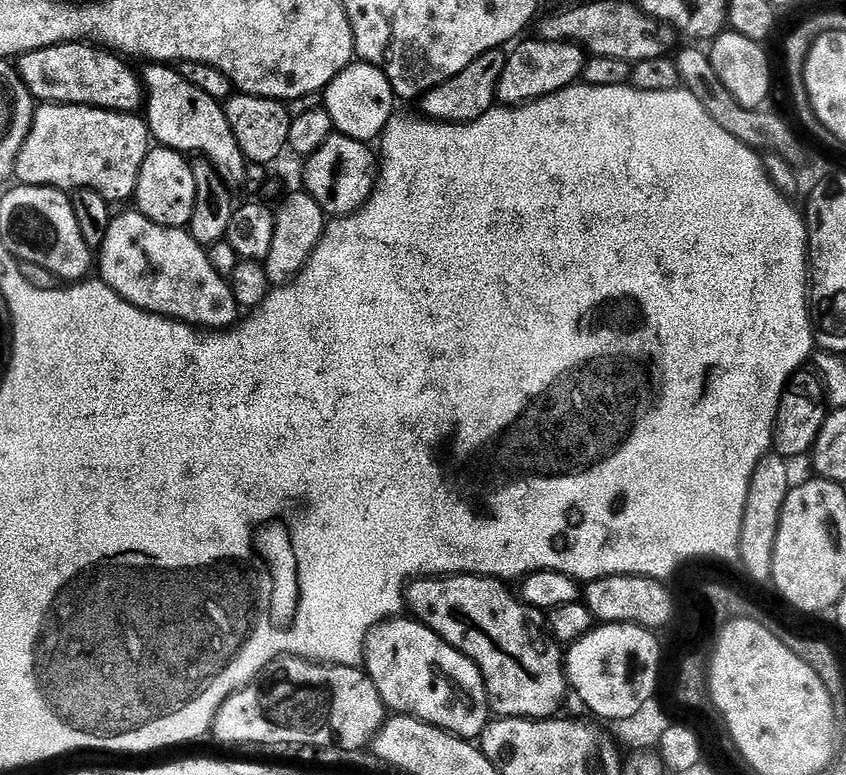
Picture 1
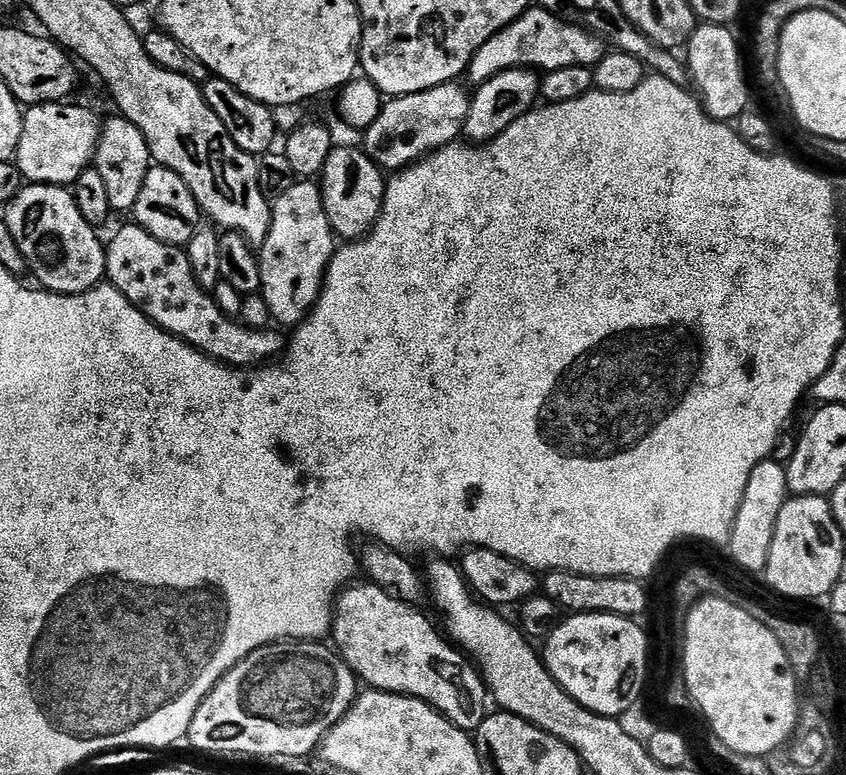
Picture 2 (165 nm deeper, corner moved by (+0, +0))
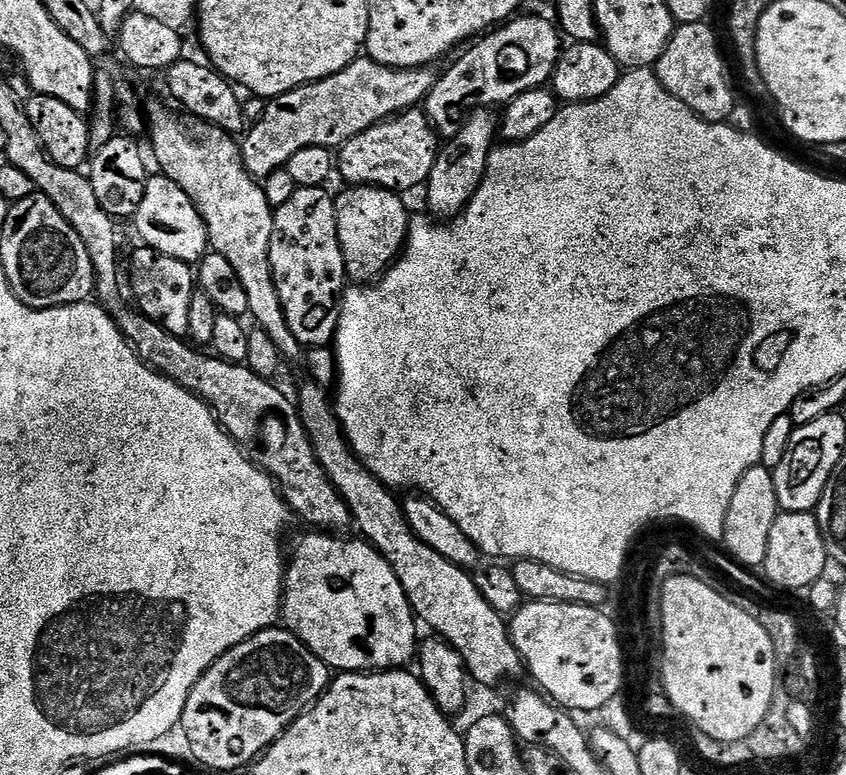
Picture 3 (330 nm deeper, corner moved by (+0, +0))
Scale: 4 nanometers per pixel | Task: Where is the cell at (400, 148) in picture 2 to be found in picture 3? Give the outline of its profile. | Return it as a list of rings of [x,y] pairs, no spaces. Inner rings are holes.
[[[423,107],[407,108],[388,120],[362,130],[346,141],[338,152],[338,176],[348,186],[371,184],[374,188],[388,188],[397,194],[408,194],[411,188],[427,185],[442,147],[438,133]]]

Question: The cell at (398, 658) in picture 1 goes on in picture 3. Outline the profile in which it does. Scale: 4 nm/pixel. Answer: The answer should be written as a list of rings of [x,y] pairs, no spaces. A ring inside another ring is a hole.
[[[308,530],[293,548],[291,545],[282,601],[283,623],[337,673],[403,669],[418,656],[418,617],[412,611],[408,591],[373,544],[363,538],[344,539],[348,538]]]

